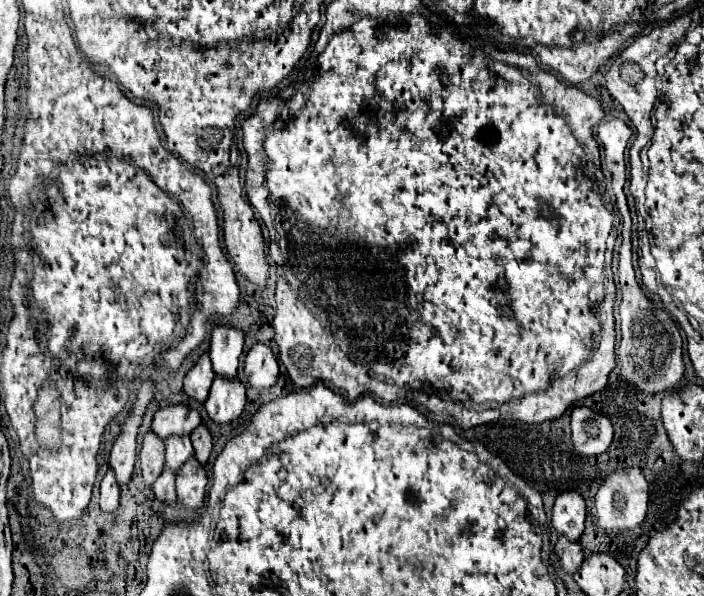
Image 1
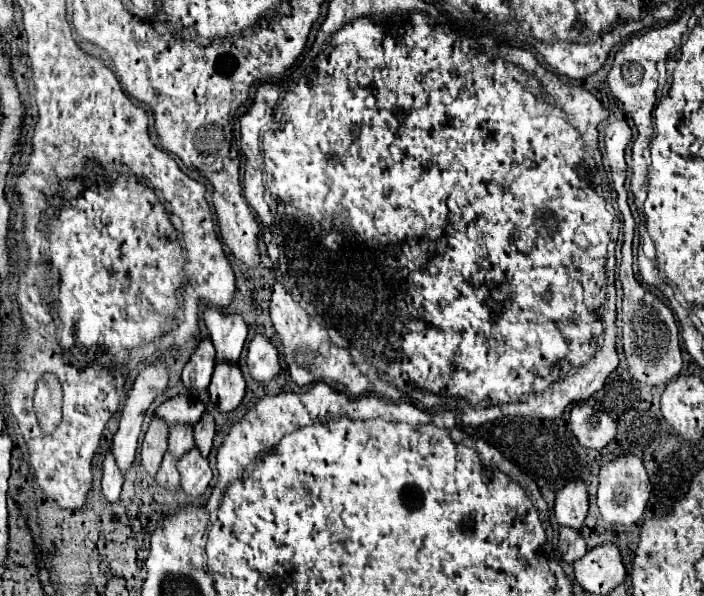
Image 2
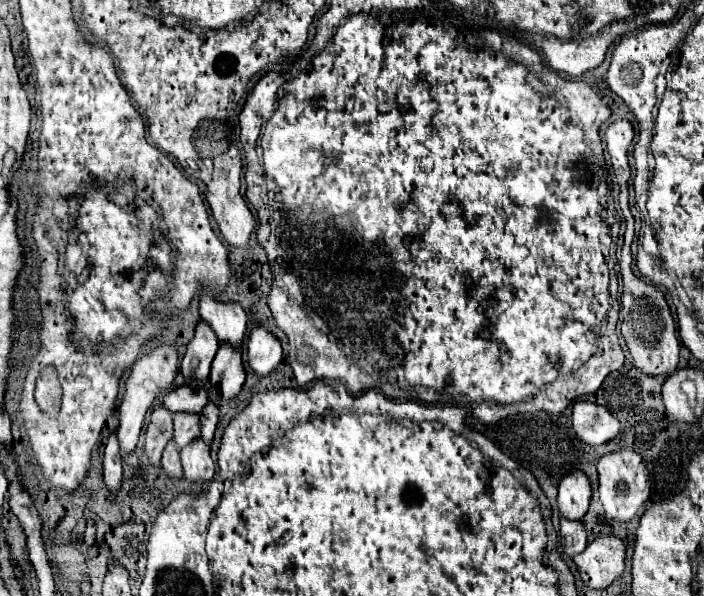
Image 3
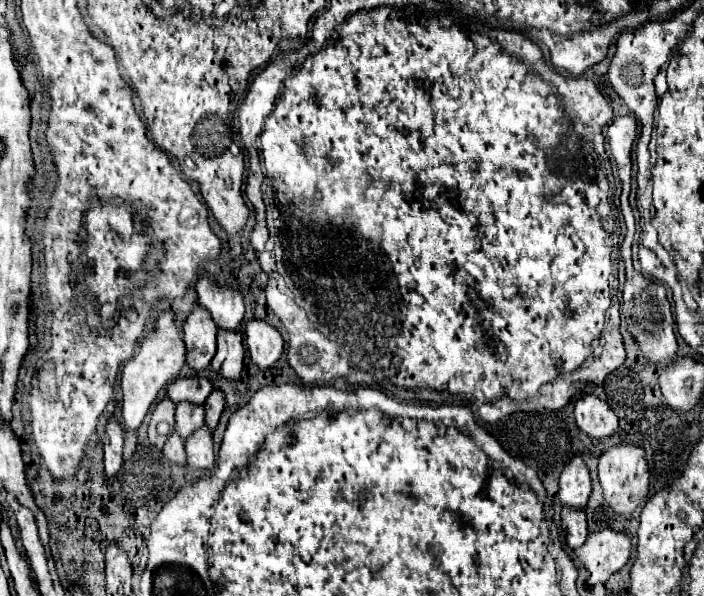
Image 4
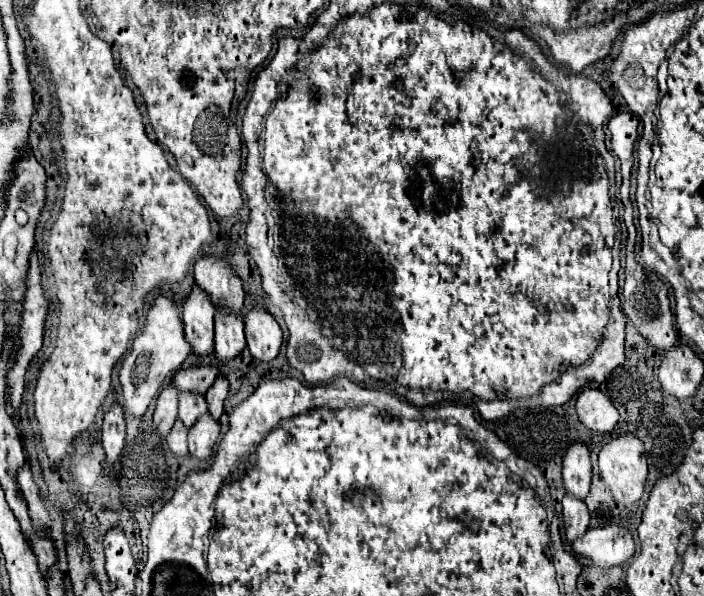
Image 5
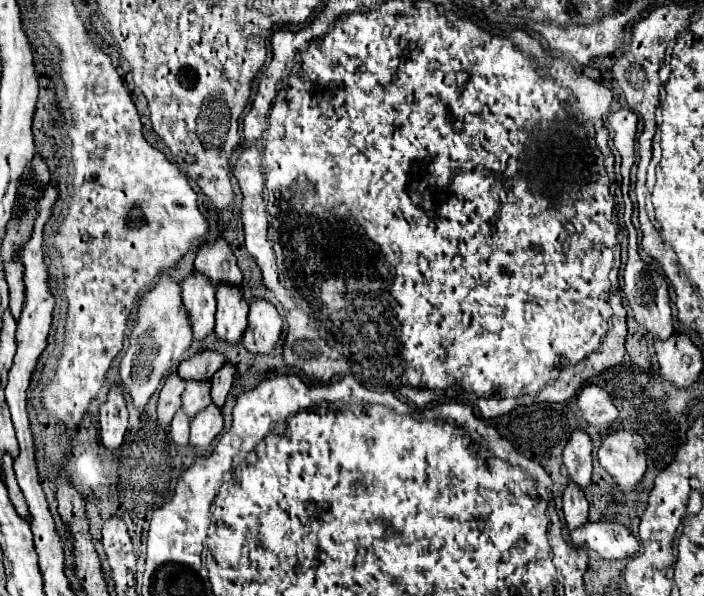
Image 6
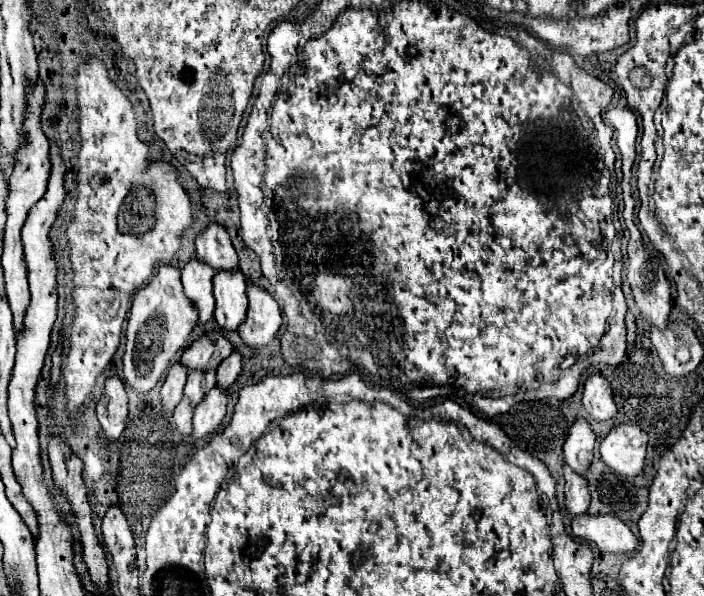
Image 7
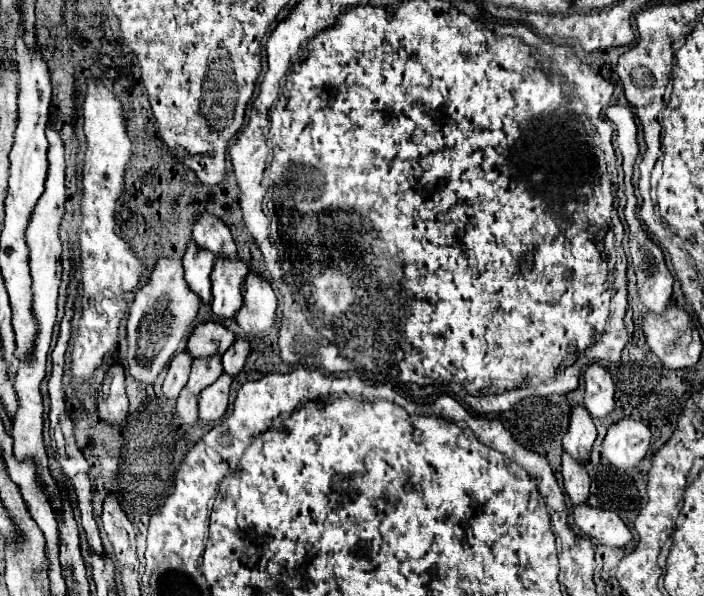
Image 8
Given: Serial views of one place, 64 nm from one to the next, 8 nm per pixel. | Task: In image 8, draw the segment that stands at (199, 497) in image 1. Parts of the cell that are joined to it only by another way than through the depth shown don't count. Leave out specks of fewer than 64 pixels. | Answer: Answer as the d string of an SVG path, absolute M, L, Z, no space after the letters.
M222 374L214 384L204 388L198 396L198 424L210 426L212 422L218 422L226 408L228 408L228 390L230 390L232 378L228 374Z

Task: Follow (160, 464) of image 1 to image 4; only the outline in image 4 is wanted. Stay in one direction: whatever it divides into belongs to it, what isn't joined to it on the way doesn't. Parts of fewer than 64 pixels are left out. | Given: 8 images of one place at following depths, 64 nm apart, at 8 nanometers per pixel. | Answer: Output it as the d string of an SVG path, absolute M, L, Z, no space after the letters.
M164 398L162 402L156 404L156 408L152 412L152 420L148 426L148 442L156 450L162 450L164 442L168 440L170 432L174 430L174 408L176 406L168 398Z

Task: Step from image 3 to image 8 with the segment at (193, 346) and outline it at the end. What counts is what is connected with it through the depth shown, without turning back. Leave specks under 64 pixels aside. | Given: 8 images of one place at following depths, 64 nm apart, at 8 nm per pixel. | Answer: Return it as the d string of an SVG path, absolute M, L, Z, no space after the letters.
M194 242L188 246L184 258L184 280L188 282L188 288L200 296L202 304L210 306L212 302L212 282L210 274L214 268L214 256L206 250L200 250Z

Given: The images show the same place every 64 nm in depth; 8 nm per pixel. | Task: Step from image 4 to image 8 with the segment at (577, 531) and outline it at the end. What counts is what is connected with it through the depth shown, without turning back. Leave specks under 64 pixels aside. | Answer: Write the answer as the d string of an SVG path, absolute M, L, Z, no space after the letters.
M566 452L562 454L562 476L564 476L564 490L572 502L572 508L578 504L586 504L590 496L590 476L586 474L584 466L574 462Z

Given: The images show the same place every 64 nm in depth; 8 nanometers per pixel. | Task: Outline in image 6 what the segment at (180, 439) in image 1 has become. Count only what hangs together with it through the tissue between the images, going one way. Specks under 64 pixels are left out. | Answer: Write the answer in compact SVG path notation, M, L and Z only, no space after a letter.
M188 382L186 390L182 392L182 410L188 418L196 416L210 404L210 382Z

